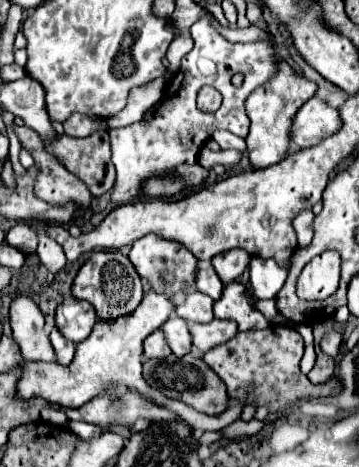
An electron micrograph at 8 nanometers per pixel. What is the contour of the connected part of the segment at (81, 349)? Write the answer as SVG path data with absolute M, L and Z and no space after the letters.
M148 289L138 309L116 319L98 321L88 339L76 345L76 355L68 367L58 367L58 363L20 363L22 375L16 383L16 399L28 401L32 397L46 399L52 405L64 409L82 407L90 397L96 397L106 385L120 383L128 389L134 389L142 395L152 395L152 389L142 377L142 341L156 331L174 309L174 303L168 295Z

